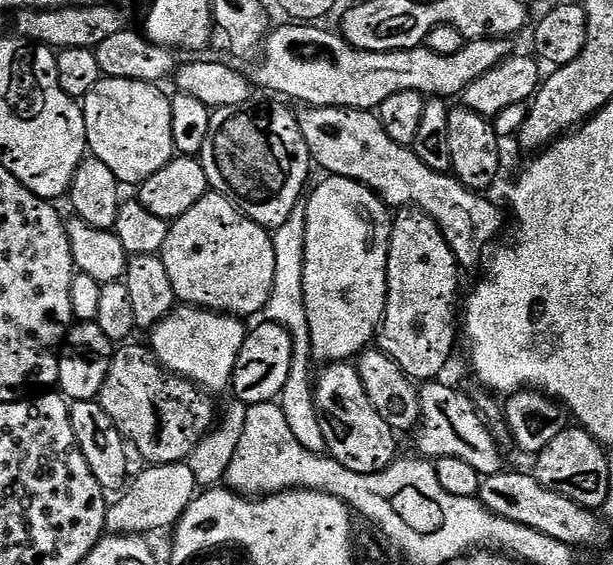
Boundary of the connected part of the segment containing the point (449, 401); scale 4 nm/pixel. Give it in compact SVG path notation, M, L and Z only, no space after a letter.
M431 381L418 388L419 418L427 419L427 439L439 447L439 451L455 451L455 457L472 463L480 476L497 475L501 470L499 451L495 439L479 420L475 407L459 391L446 387L443 381Z

